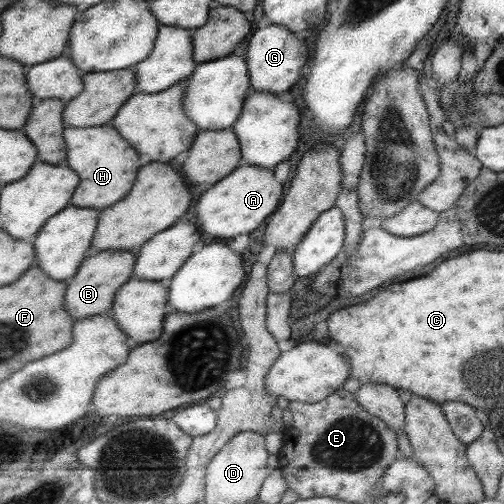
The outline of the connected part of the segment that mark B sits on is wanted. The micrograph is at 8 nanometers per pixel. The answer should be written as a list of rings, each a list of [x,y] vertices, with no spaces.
[[[114,249],[89,253],[81,262],[76,276],[67,282],[65,309],[75,320],[110,314],[117,290],[134,274],[136,257],[136,251]]]

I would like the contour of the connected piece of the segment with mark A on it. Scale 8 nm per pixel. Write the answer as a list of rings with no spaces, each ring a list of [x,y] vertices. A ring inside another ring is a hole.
[[[242,161],[228,176],[200,196],[196,205],[198,224],[204,232],[218,238],[230,238],[230,241],[238,234],[259,234],[259,227],[280,206],[282,196],[284,186],[276,180],[273,169]]]

